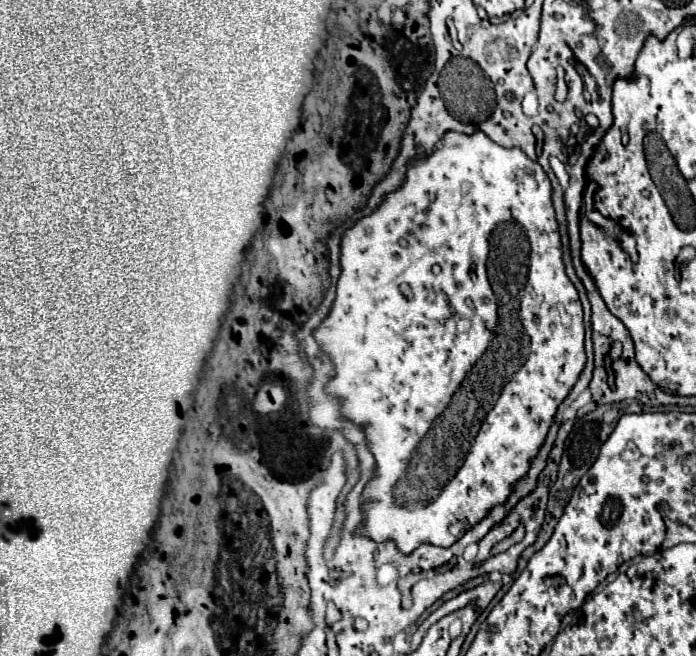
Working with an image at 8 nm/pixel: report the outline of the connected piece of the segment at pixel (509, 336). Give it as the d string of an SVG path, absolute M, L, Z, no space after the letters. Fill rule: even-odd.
M448 130L440 140L440 146L428 154L428 158L420 158L420 162L412 162L408 166L408 174L404 174L404 182L398 190L390 192L382 204L368 216L360 218L352 228L342 234L340 240L340 278L336 284L336 300L332 302L332 310L328 318L312 332L322 354L330 358L334 364L336 376L330 376L324 390L328 396L336 396L340 404L340 412L344 420L354 422L366 434L368 448L374 454L376 468L368 486L364 486L364 522L356 528L358 536L372 538L374 542L392 540L402 554L412 554L422 544L432 544L440 548L450 548L462 534L482 522L494 506L500 506L508 500L514 486L528 474L530 462L538 456L548 428L554 422L558 406L566 400L578 376L584 370L586 354L584 354L583 309L578 292L566 276L560 248L560 234L556 215L550 200L550 180L542 166L530 160L520 148L504 148L492 142L482 130L474 134L460 134ZM439 264L441 272L437 276L432 266ZM406 282L412 288L414 300L406 300L400 292L400 284ZM442 290L448 294L452 308L456 310L456 318L470 320L472 326L468 332L458 332L456 318L448 314L448 304Z

